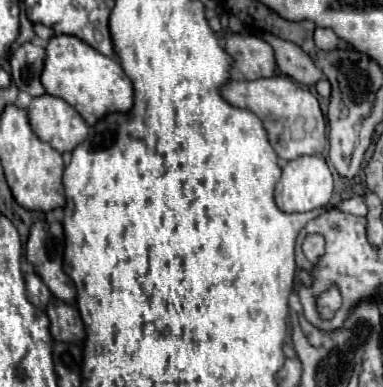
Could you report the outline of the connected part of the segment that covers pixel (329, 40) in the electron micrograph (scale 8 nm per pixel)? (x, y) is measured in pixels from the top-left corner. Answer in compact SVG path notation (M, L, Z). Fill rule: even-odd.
M317 28L315 30L315 46L321 48L321 50L335 50L337 48L337 34L333 30L327 30L327 28Z

